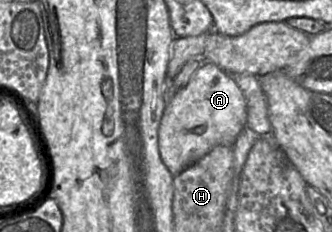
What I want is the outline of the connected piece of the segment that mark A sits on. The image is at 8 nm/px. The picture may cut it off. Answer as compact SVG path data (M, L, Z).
M203 60L189 83L166 105L158 129L161 160L175 177L219 145L233 146L247 124L245 97L232 76Z

